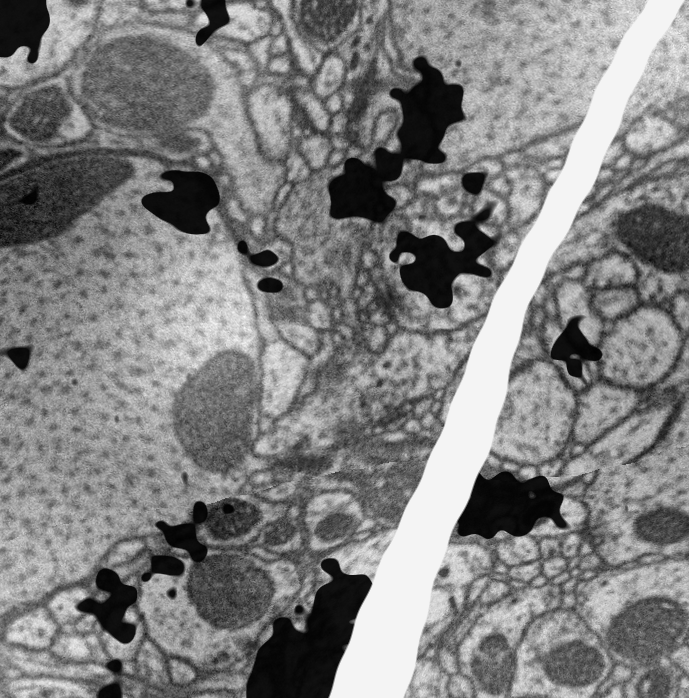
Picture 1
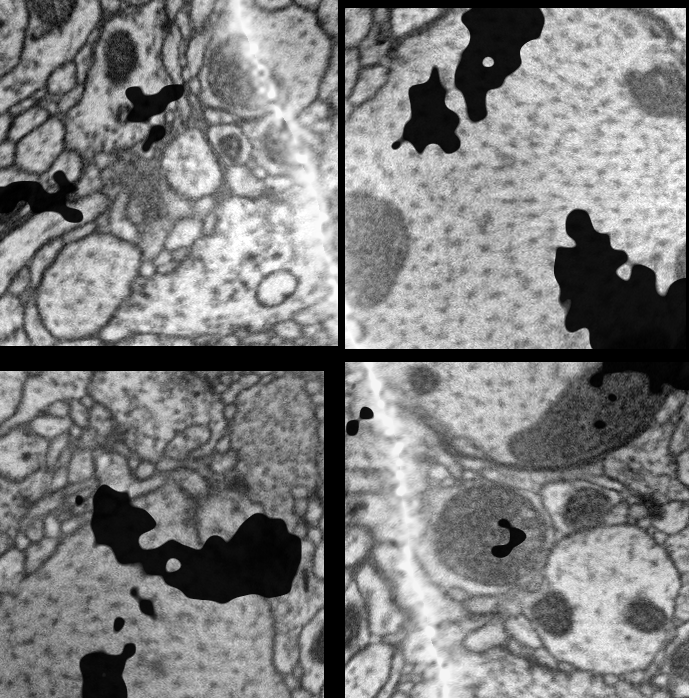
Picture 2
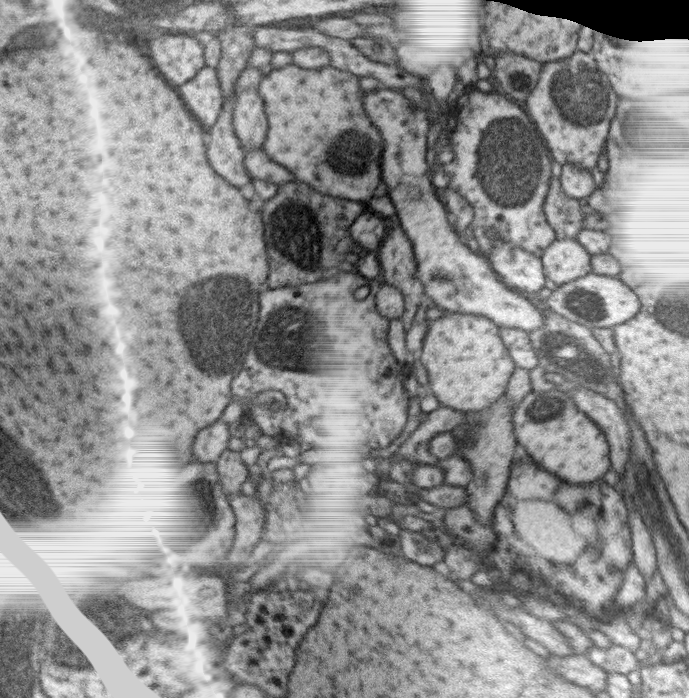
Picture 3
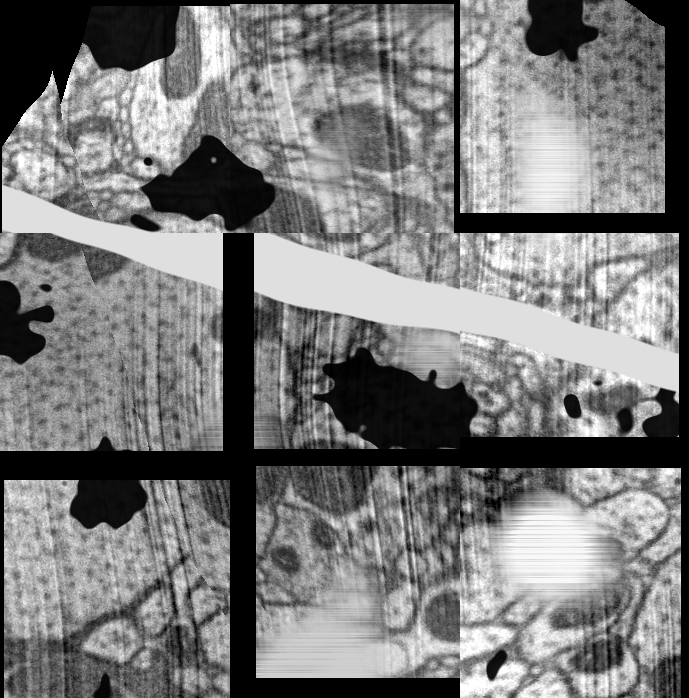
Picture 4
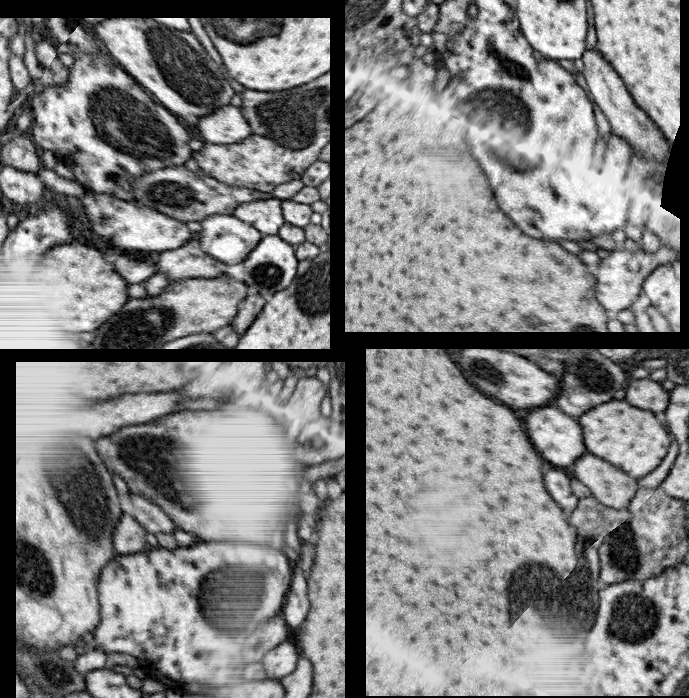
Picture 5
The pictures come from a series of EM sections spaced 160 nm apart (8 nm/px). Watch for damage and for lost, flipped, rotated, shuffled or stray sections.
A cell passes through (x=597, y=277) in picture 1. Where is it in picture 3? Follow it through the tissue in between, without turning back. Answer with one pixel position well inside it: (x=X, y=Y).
(x=569, y=546)

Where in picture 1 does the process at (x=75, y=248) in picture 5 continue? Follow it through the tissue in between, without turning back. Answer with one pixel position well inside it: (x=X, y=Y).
(x=532, y=422)

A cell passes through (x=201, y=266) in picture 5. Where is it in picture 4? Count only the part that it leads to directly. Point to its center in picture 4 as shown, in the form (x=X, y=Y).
(x=579, y=612)

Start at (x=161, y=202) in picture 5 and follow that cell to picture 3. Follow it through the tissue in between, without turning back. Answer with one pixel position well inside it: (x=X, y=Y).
(x=563, y=214)

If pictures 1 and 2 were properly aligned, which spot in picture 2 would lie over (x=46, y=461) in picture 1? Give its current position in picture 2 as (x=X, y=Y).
(x=522, y=135)

